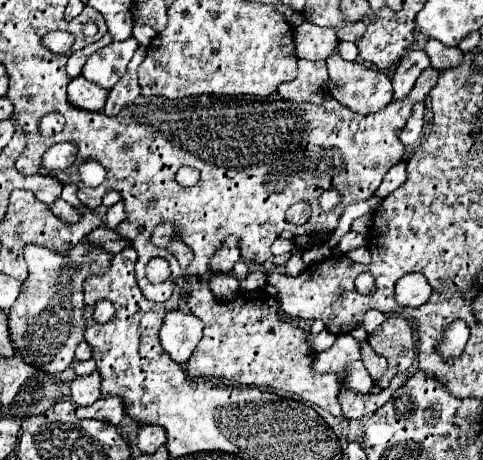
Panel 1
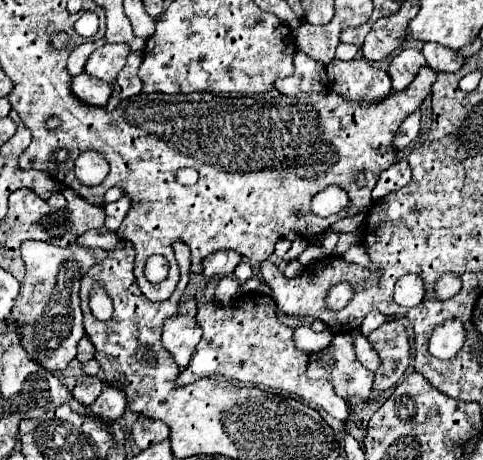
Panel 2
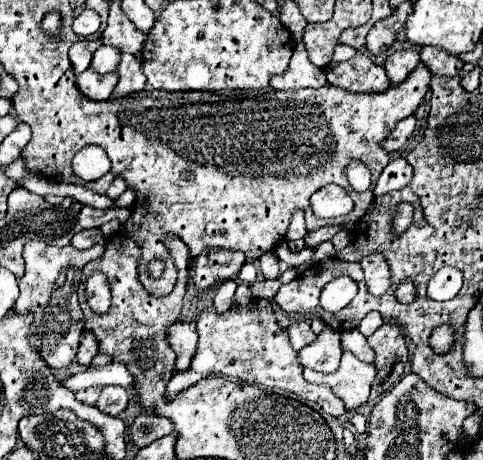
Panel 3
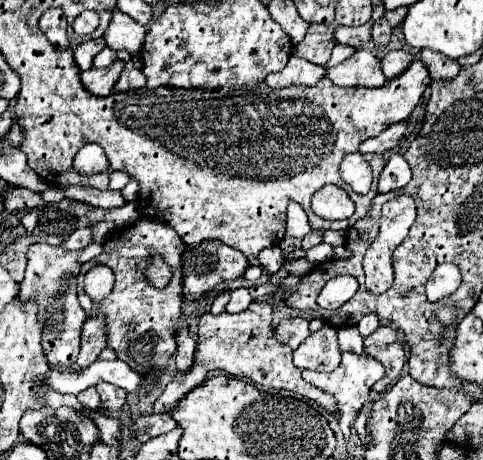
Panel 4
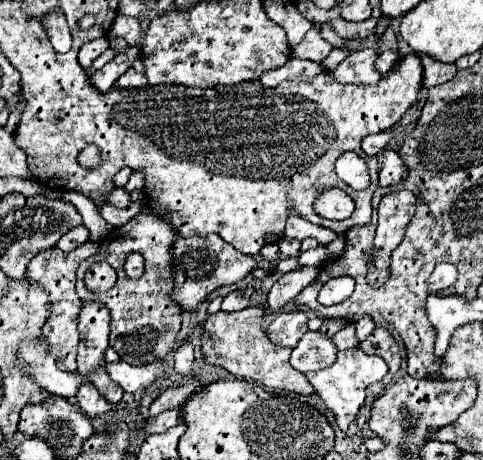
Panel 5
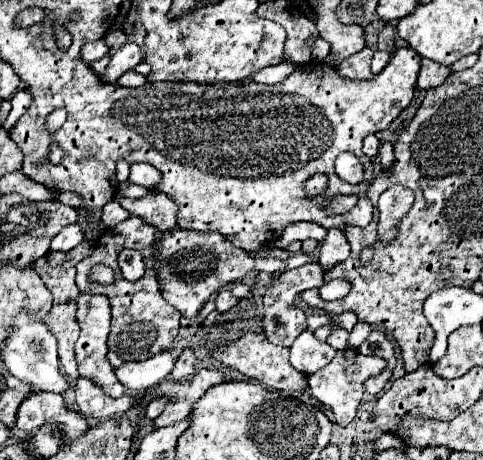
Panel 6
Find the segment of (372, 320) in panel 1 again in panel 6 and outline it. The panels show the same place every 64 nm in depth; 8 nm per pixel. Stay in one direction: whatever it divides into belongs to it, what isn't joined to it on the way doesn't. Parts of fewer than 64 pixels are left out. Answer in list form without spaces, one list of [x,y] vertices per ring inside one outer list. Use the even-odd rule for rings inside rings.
[[[358,322],[356,326],[354,326],[354,330],[350,332],[350,338],[348,338],[348,346],[350,348],[360,348],[360,344],[368,338],[368,334],[370,334],[370,326],[368,324],[364,324],[364,322]]]

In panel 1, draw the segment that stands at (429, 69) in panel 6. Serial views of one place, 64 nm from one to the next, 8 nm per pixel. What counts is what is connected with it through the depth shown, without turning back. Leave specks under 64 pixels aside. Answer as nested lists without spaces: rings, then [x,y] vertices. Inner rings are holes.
[[[428,40],[424,50],[430,56],[430,62],[432,62],[430,66],[436,68],[438,72],[442,72],[444,68],[456,68],[456,64],[460,64],[464,56],[460,48],[448,48],[436,40]]]

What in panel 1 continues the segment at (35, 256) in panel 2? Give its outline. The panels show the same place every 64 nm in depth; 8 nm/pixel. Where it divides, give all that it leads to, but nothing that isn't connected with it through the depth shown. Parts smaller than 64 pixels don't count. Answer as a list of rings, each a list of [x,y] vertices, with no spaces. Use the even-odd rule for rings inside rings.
[[[86,240],[68,252],[54,252],[38,244],[24,246],[28,278],[22,284],[20,296],[8,312],[8,328],[14,348],[24,360],[48,374],[58,374],[74,360],[74,350],[84,340],[84,300],[82,282],[94,272],[104,272],[110,264],[110,254]]]

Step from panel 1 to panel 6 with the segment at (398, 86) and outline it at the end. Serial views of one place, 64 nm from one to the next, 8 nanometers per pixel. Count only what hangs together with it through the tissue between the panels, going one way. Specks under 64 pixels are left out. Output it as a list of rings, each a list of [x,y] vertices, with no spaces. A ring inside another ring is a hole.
[[[376,50],[376,52],[374,52],[374,56],[372,56],[372,62],[370,62],[370,70],[372,70],[372,74],[378,74],[378,72],[386,66],[388,58],[390,58],[390,52]]]

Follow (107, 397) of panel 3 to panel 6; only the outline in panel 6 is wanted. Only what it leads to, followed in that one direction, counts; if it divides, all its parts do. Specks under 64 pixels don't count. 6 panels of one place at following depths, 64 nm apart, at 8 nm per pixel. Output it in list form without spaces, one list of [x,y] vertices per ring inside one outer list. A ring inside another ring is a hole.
[[[82,292],[76,300],[78,304],[78,324],[80,324],[80,338],[76,342],[76,360],[78,360],[78,372],[92,380],[96,386],[100,386],[108,396],[122,396],[124,386],[114,376],[114,368],[108,364],[108,346],[106,338],[110,332],[110,302],[102,294],[90,294]]]

